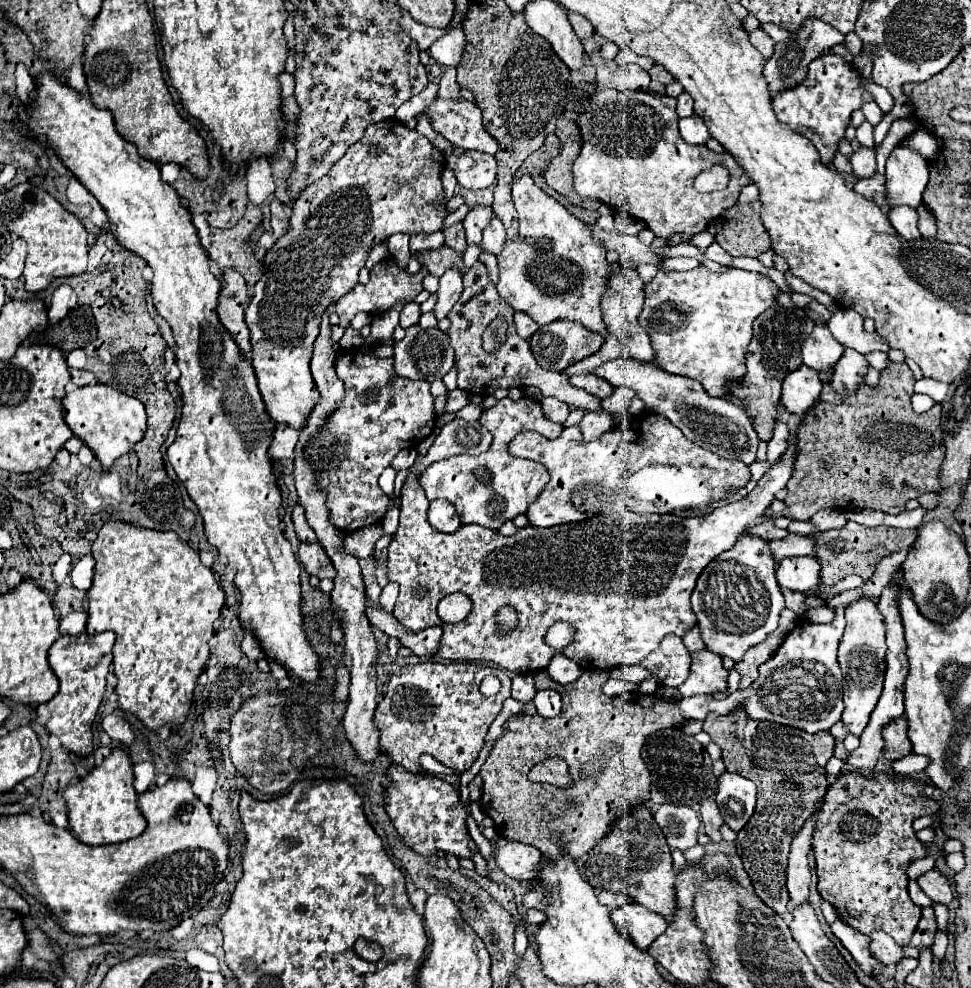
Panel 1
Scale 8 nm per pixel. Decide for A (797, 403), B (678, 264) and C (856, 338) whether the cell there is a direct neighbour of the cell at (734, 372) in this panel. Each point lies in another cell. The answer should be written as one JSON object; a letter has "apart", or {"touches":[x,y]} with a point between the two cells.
{"A":"apart","B":{"touches":[677,270]},"C":"apart"}

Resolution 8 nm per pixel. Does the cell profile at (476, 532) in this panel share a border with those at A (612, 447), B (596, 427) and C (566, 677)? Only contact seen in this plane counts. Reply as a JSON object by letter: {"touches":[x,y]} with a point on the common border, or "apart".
{"A":{"touches":[601,514]},"B":"apart","C":{"touches":[572,660]}}

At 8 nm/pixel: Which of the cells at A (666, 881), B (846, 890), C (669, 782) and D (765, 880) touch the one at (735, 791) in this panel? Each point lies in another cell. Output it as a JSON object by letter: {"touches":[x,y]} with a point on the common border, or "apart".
{"A":"apart","B":"apart","C":{"touches":[717,787]},"D":{"touches":[755,794]}}

